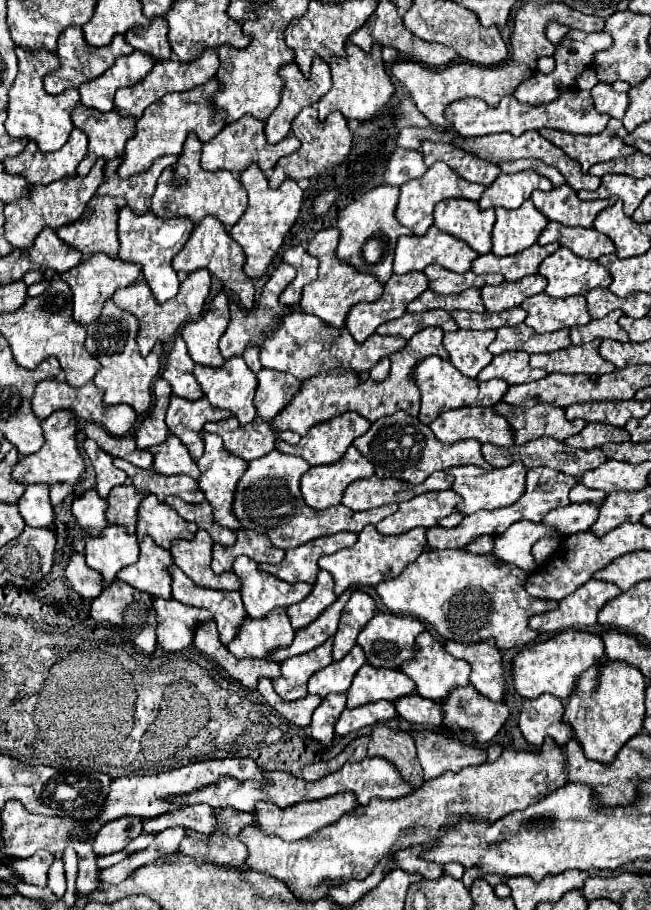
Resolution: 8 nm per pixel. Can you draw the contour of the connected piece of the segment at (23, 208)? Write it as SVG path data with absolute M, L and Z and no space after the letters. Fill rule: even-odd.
M97 159L97 163L91 167L91 171L85 177L75 175L75 177L61 179L61 181L53 181L49 185L31 185L29 197L21 197L21 199L5 205L5 217L7 217L5 237L9 239L9 243L17 249L27 249L33 245L35 237L41 233L43 227L57 229L61 225L77 221L83 215L87 201L95 195L97 187L105 181L103 167L105 167L105 161Z

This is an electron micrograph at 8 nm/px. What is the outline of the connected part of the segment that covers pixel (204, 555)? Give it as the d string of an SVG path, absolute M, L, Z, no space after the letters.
M197 531L193 539L177 539L171 543L171 557L181 571L197 585L213 590L238 591L241 583L233 571L216 575L211 571L213 539L207 531Z

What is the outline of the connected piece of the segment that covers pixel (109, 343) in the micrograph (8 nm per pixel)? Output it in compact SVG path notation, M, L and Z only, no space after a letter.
M109 299L103 305L103 311L97 317L97 321L87 325L85 349L101 363L101 369L97 371L93 383L105 391L103 403L105 405L127 403L137 413L143 413L151 405L151 383L159 375L159 357L163 349L161 349L161 343L155 343L151 353L147 357L141 357L135 341L137 329L139 329L139 321L125 309L117 307L113 299Z

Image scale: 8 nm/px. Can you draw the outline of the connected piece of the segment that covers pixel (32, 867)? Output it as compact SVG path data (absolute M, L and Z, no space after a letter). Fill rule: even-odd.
M39 851L27 859L15 859L15 861L9 861L9 865L15 869L15 873L21 873L21 877L25 879L25 883L31 883L31 885L39 885L39 887L45 887L47 885L47 871L53 863L55 855L53 853L47 853L47 851Z

